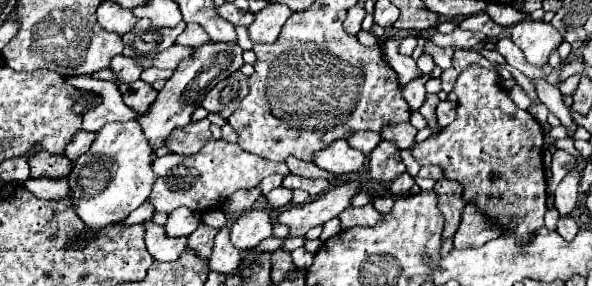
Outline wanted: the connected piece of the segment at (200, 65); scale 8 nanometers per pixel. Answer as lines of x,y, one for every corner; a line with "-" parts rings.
203,43
199,47
193,49
193,55
185,61
179,63
179,67
175,69
173,77
167,81
167,85
159,91
157,101
151,105
147,115
137,117
137,121
141,123
145,137
149,139
153,149
163,147
165,139
169,137
169,133
177,127
185,127
187,123
191,123
191,113
201,105
201,99
205,99
207,89
213,87
213,83
229,77
229,73
233,73
235,69
241,69
243,65
243,49
237,43

